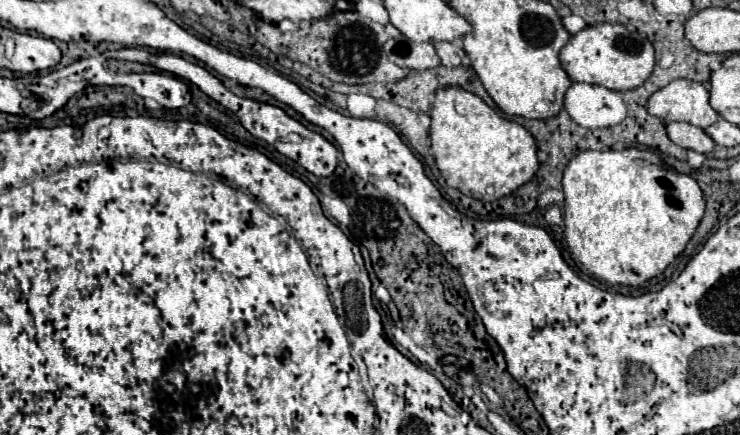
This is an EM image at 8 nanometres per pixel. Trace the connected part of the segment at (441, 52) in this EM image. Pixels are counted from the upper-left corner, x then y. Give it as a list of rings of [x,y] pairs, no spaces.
[[[436,42],[434,48],[446,68],[456,68],[466,58],[466,52],[458,42]]]

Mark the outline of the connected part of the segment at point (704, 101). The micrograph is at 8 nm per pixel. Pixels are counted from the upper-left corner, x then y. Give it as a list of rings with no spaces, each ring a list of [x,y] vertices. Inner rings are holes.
[[[672,80],[648,100],[648,112],[664,122],[688,122],[700,128],[712,126],[720,114],[710,106],[710,92],[694,80]]]

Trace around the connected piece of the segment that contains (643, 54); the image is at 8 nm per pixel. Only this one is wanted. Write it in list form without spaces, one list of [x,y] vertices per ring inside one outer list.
[[[596,24],[596,26],[586,26],[582,32],[574,34],[568,44],[560,52],[560,62],[566,74],[574,82],[586,82],[586,84],[598,84],[606,86],[610,90],[634,90],[642,86],[654,66],[654,46],[648,38],[642,38],[636,32],[630,32],[622,24]]]

